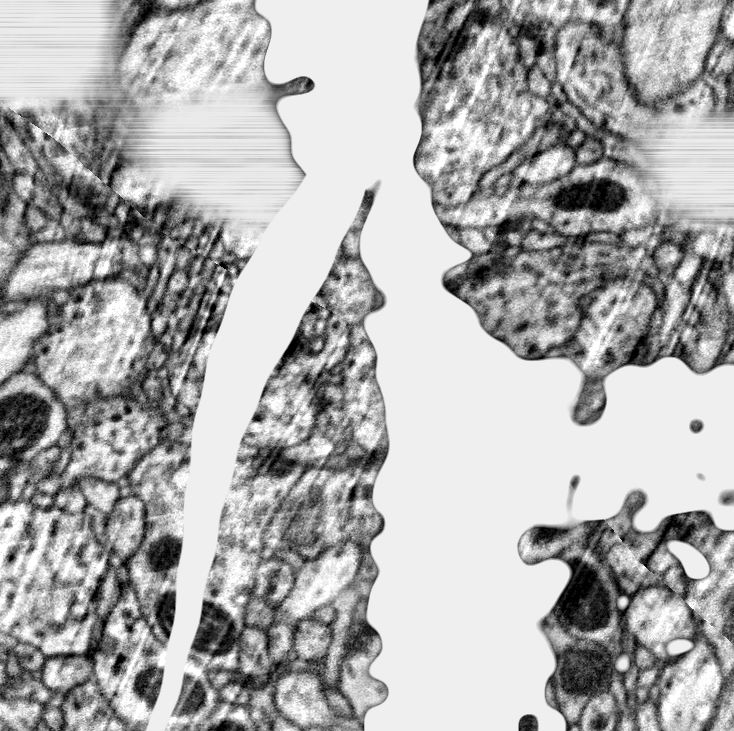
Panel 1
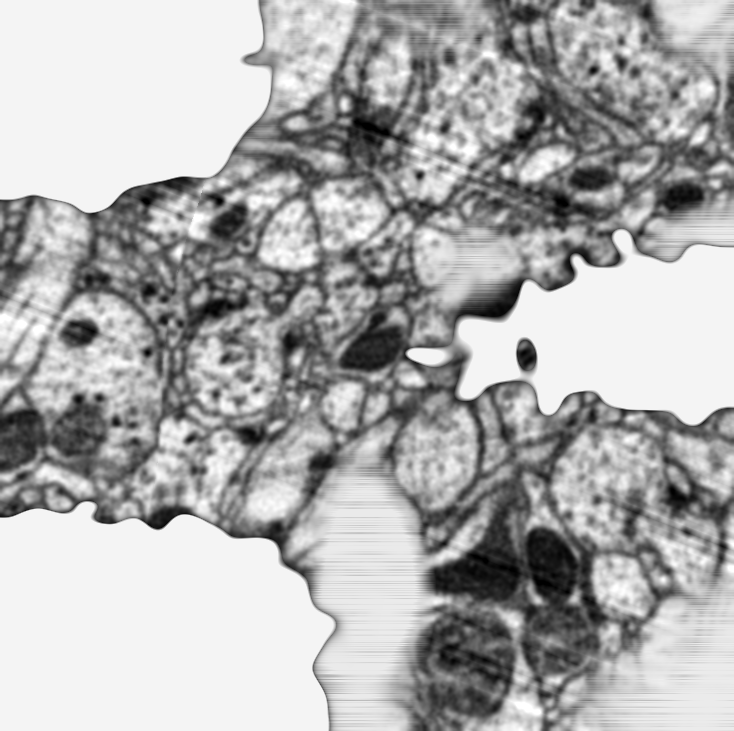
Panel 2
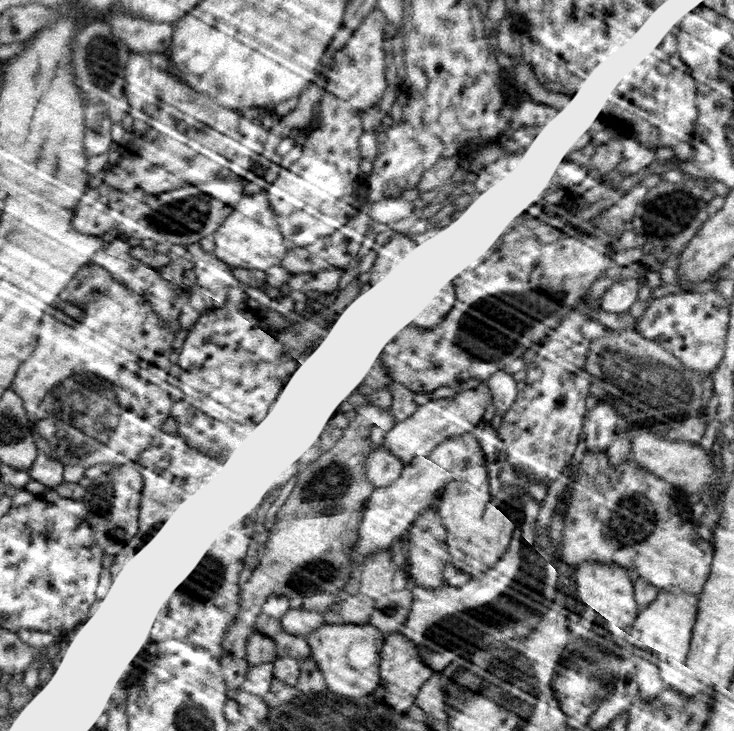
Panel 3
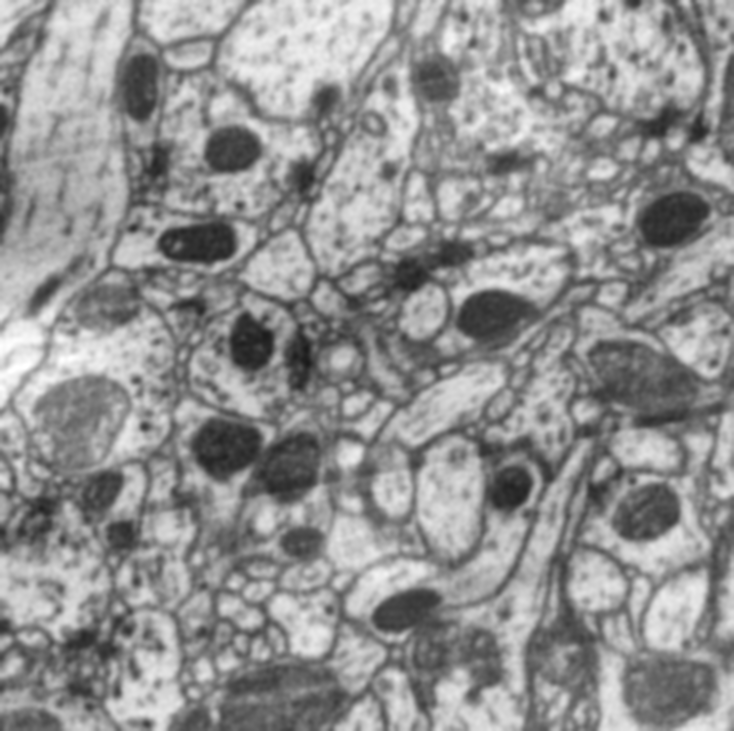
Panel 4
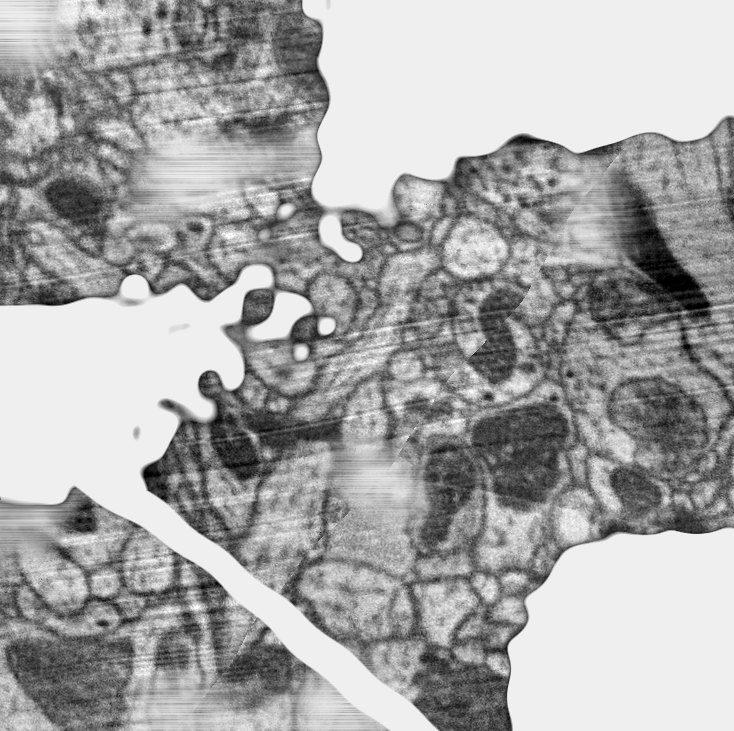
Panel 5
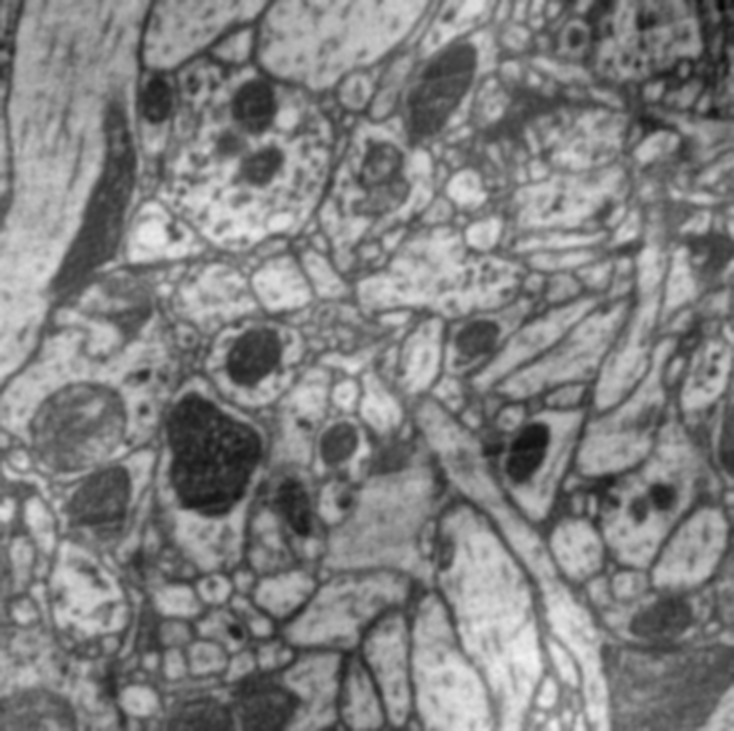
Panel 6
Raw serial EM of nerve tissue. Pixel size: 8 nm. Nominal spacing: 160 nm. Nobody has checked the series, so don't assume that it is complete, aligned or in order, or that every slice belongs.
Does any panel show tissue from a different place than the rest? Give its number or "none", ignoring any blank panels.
none

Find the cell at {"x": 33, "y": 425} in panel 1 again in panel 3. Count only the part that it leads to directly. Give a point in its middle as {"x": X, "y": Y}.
{"x": 8, "y": 435}

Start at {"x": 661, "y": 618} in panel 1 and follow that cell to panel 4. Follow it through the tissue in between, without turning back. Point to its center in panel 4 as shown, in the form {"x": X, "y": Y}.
{"x": 593, "y": 581}

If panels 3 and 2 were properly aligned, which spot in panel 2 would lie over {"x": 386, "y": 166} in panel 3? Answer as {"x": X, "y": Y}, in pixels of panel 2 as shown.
{"x": 419, "y": 176}

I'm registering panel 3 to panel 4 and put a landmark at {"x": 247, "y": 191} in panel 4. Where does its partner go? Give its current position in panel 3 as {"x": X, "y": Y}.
{"x": 216, "y": 167}

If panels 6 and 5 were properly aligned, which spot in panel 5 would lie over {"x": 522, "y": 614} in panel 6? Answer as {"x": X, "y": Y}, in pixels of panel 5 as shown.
{"x": 213, "y": 610}

